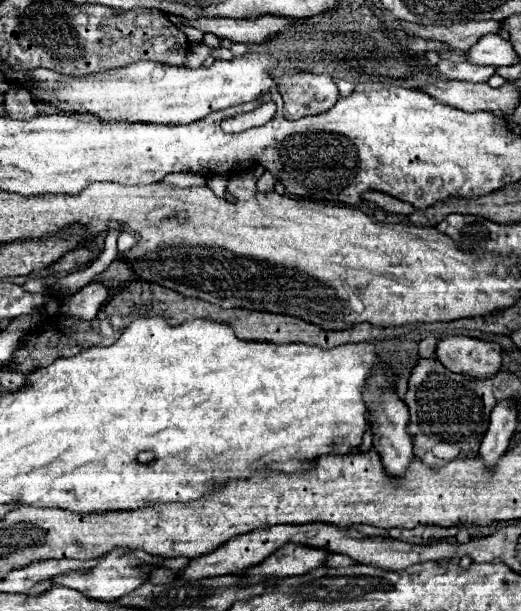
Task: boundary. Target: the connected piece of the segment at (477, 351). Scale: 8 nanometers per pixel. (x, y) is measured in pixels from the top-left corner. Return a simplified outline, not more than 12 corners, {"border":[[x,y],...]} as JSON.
{"border":[[468,336],[438,342],[436,358],[452,372],[490,378],[500,346]]}

